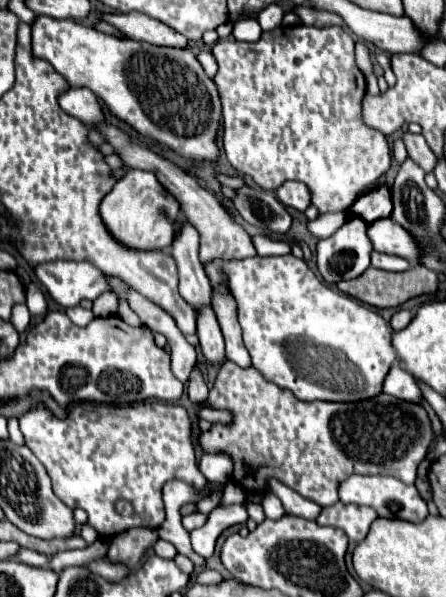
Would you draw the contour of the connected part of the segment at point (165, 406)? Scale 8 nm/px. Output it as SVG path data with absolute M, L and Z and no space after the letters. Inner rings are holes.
M160 400L140 401L129 405L77 402L67 410L65 418L57 418L49 408L45 408L45 404L37 404L19 418L19 426L25 436L25 444L47 468L53 480L53 492L67 506L83 508L89 516L87 524L93 526L103 540L113 538L115 534L121 534L129 528L159 528L165 520L161 488L167 480L177 478L195 486L197 490L203 490L207 484L195 462L195 446L191 440L193 426L189 412L179 404ZM117 500L129 502L127 510L121 510L121 514L115 510Z

